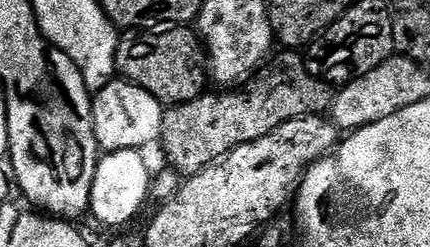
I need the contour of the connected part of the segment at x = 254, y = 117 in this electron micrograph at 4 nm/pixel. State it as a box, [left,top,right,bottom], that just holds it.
[160,51,335,175]

